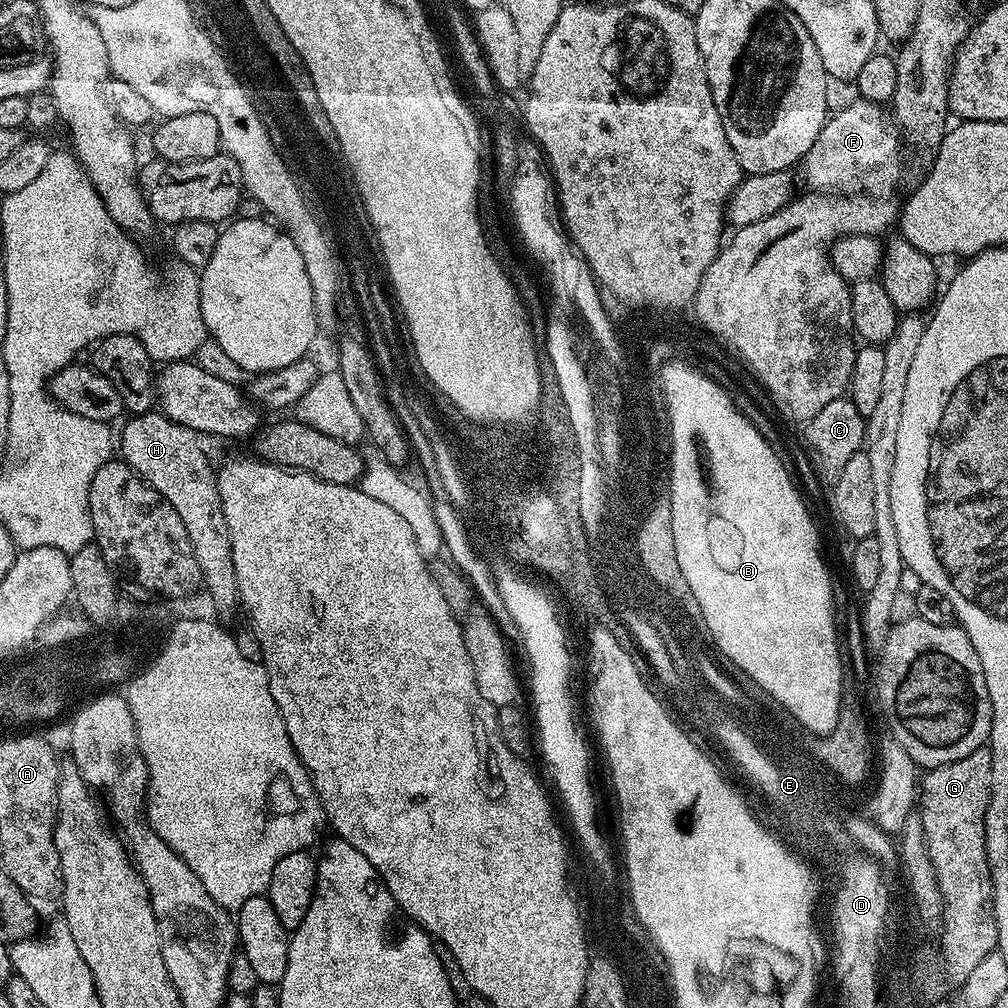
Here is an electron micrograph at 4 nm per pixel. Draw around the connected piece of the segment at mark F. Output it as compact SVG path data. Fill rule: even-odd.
M853 99L853 104L848 104L840 113L829 115L828 121L824 123L824 128L818 134L818 138L814 142L814 146L810 146L810 150L804 156L802 161L802 169L804 168L804 180L809 184L811 191L816 194L888 194L892 187L900 180L900 140L902 144L902 133L896 127L891 115L881 105L862 100Z

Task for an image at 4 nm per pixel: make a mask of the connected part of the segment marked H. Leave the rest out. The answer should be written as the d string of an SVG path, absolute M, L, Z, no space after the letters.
M159 410L142 412L128 419L132 420L125 419L124 429L118 432L119 459L131 471L133 468L136 471L133 473L153 488L175 510L178 518L182 518L182 526L186 526L186 538L198 562L203 591L208 591L216 607L215 615L221 621L230 619L236 608L238 612L238 578L234 574L232 543L226 526L226 514L222 510L222 498L216 486L214 464L212 468L200 445L201 437Z

